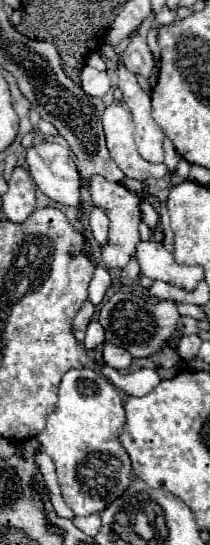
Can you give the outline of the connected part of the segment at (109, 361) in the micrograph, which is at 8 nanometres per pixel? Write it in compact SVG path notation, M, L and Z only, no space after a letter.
M105 342L105 348L103 348L103 360L107 366L115 368L115 370L125 370L131 366L131 360L133 356L127 354L127 350L111 344L111 342Z

